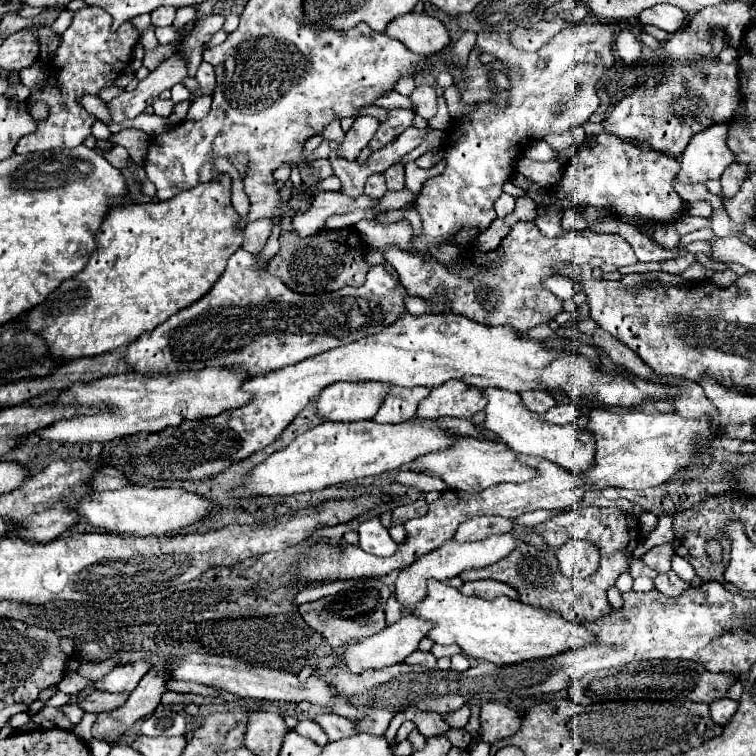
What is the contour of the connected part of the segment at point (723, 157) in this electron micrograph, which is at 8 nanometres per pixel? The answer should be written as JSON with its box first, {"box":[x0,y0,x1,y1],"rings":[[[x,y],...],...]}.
{"box":[675,124,735,184],"rings":[[[715,124],[691,138],[681,156],[681,172],[675,182],[679,184],[705,184],[719,180],[721,174],[735,162],[735,156],[725,144],[727,124]]]}

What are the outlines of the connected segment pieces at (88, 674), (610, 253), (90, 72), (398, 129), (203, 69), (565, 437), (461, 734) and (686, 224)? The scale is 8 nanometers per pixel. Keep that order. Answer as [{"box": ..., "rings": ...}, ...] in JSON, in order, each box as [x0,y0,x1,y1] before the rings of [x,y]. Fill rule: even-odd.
[{"box":[79,662,115,680],"rings":[[[85,662],[85,664],[81,664],[79,666],[79,674],[81,676],[85,676],[85,678],[89,678],[89,680],[97,680],[97,678],[101,678],[103,674],[109,674],[111,670],[115,668],[115,662],[103,662],[103,664],[91,664],[91,662]]]},{"box":[379,222,637,330],"rings":[[[531,222],[515,224],[497,250],[489,254],[473,254],[471,260],[457,262],[453,270],[443,268],[439,262],[419,262],[419,258],[409,258],[407,252],[391,244],[381,246],[379,250],[383,252],[385,260],[399,272],[399,280],[409,294],[431,302],[451,300],[455,314],[463,314],[485,326],[511,326],[515,330],[529,330],[541,322],[551,322],[561,312],[563,300],[541,286],[541,280],[553,274],[553,264],[583,264],[595,256],[615,266],[637,264],[635,252],[619,234],[597,234],[585,228],[579,232],[567,232],[563,238],[547,238],[539,234]],[[439,284],[445,284],[445,296],[433,300],[431,294]]]},{"box":[15,6,139,154],"rings":[[[85,6],[75,12],[71,26],[59,36],[59,46],[51,60],[47,80],[41,88],[33,90],[31,96],[25,100],[27,110],[33,102],[43,102],[49,108],[49,116],[45,120],[37,120],[37,130],[29,136],[23,136],[17,146],[15,154],[31,154],[31,152],[45,152],[55,148],[75,148],[91,136],[91,126],[95,124],[95,116],[89,114],[81,100],[83,96],[99,96],[99,92],[107,86],[113,86],[117,76],[131,60],[131,50],[139,40],[139,32],[131,22],[121,24],[115,32],[111,32],[111,16],[97,8]]]},{"box":[371,108,415,150],"rings":[[[395,108],[395,110],[389,110],[387,120],[381,122],[377,134],[371,138],[371,150],[379,150],[387,142],[395,140],[405,128],[409,128],[413,124],[413,116],[415,116],[415,112],[411,108]]]},{"box":[195,62,215,94],"rings":[[[201,62],[197,74],[195,74],[195,80],[199,84],[199,90],[201,94],[213,94],[213,88],[215,88],[215,74],[213,74],[213,66],[207,64],[207,62]]]},{"box":[483,388,595,474],"rings":[[[485,388],[483,396],[487,398],[487,408],[485,408],[485,428],[501,436],[501,440],[515,452],[519,454],[529,454],[529,456],[541,456],[547,458],[573,474],[583,474],[587,466],[593,462],[593,452],[595,452],[595,440],[591,434],[583,430],[585,416],[581,416],[577,422],[567,424],[567,426],[555,426],[555,424],[545,424],[541,418],[527,410],[519,398],[517,392],[501,390],[501,388]]]},{"box":[445,730,471,748],"rings":[[[449,730],[445,734],[449,738],[449,742],[457,748],[467,748],[471,744],[471,736],[465,732],[465,730]]]},{"box":[675,214,709,236],"rings":[[[689,214],[681,216],[679,220],[675,220],[675,228],[677,228],[677,232],[679,232],[681,236],[685,236],[685,234],[689,234],[689,232],[695,232],[695,230],[699,230],[699,228],[705,228],[705,226],[709,226],[709,220],[707,220],[707,218],[699,220],[699,218],[689,216]]]}]

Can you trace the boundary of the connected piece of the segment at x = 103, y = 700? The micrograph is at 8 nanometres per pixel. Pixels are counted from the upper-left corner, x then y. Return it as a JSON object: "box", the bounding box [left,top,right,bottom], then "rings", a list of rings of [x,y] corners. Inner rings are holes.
{"box":[69,690,127,714],"rings":[[[93,690],[89,696],[83,696],[81,692],[69,694],[71,706],[79,706],[83,712],[95,712],[95,714],[115,710],[125,700],[127,700],[127,694],[107,694],[107,692],[99,692],[99,690]]]}

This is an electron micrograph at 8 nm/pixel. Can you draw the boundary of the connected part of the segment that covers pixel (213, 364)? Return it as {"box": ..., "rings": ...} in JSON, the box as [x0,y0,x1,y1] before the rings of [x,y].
{"box":[123,216,405,376],"rings":[[[275,216],[275,228],[261,250],[259,256],[247,254],[245,250],[237,250],[229,262],[225,272],[219,276],[215,286],[195,304],[179,310],[171,318],[167,318],[161,326],[157,326],[151,332],[141,334],[133,344],[127,346],[123,360],[127,366],[131,366],[133,372],[143,376],[155,376],[155,374],[179,374],[189,370],[203,370],[203,368],[237,368],[245,370],[249,376],[267,374],[271,370],[279,370],[283,366],[289,366],[293,362],[301,362],[309,356],[321,354],[323,350],[331,350],[335,346],[343,346],[347,342],[355,342],[363,336],[377,334],[383,330],[383,326],[395,322],[401,312],[405,312],[403,306],[403,294],[405,288],[393,280],[383,266],[371,266],[367,272],[367,280],[359,288],[341,288],[335,292],[323,292],[323,294],[299,294],[287,288],[277,276],[269,274],[265,270],[265,264],[271,260],[271,256],[279,250],[279,220],[281,216]]]}

